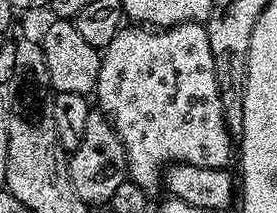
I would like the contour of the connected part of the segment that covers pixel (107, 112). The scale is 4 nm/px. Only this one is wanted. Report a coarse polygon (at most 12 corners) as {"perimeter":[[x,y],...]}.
{"perimeter":[[126,25],[95,102],[132,181],[226,169],[204,25]]}

